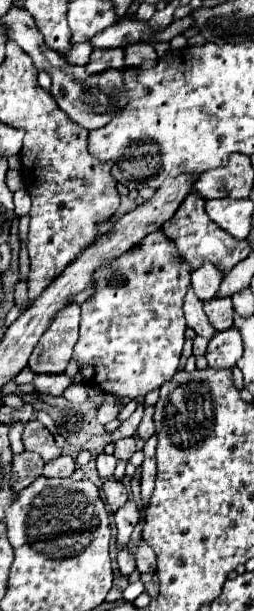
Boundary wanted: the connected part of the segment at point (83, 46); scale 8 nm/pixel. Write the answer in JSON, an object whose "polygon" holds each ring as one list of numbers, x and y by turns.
{"polygon":[[81,42,81,44,73,44,71,52,65,56,69,64,87,64,89,56,91,56,91,42]]}

